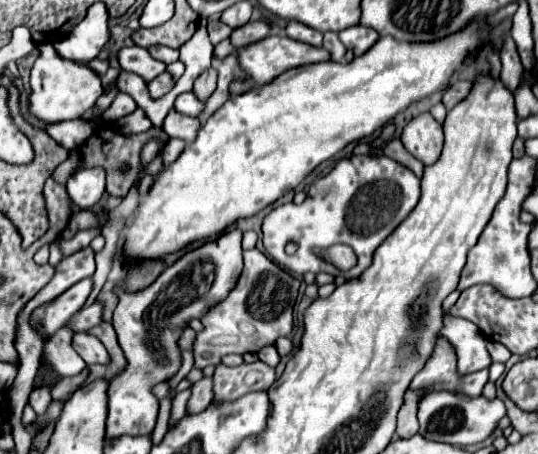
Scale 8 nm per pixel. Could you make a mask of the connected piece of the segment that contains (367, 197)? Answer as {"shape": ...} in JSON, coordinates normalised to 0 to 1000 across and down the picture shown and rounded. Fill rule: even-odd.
{"shape":[[[673,339],[673,344],[651,344],[651,348],[639,348],[632,352],[606,388],[591,392],[576,419],[572,419],[572,432],[561,449],[546,449],[546,445],[535,445],[535,449],[524,449],[517,458],[509,458],[494,480],[491,480],[491,493],[487,493],[487,529],[491,529],[491,542],[502,559],[502,568],[561,608],[565,599],[610,599],[617,608],[628,608],[628,604],[639,604],[643,612],[662,612],[669,608],[691,577],[691,559],[695,551],[736,507],[736,498],[770,463],[770,454],[777,449],[781,441],[781,392],[755,366],[732,357],[729,348],[721,344],[710,344],[710,339]],[[535,533],[546,533],[554,542],[550,559],[546,564],[535,564],[528,555],[532,537]],[[617,537],[647,537],[662,564],[665,564],[665,581],[647,595],[647,599],[632,599],[625,586],[595,573],[591,564],[580,559],[580,546],[610,546]]]}

